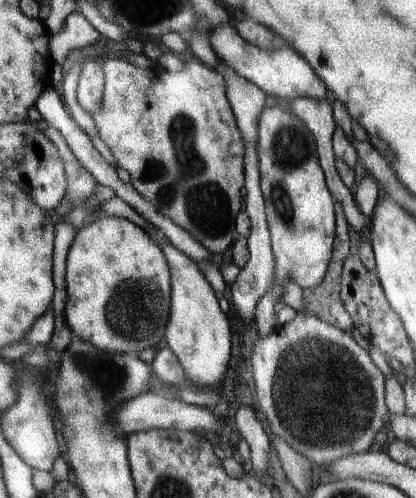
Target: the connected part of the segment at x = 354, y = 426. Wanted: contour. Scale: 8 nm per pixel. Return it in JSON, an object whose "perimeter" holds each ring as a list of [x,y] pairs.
{"perimeter":[[[296,312],[291,321],[280,321],[269,336],[255,343],[251,355],[255,393],[269,427],[296,452],[320,466],[326,467],[334,459],[345,458],[355,451],[366,452],[375,433],[383,427],[385,417],[386,383],[383,372],[373,362],[349,333],[313,314]]]}

